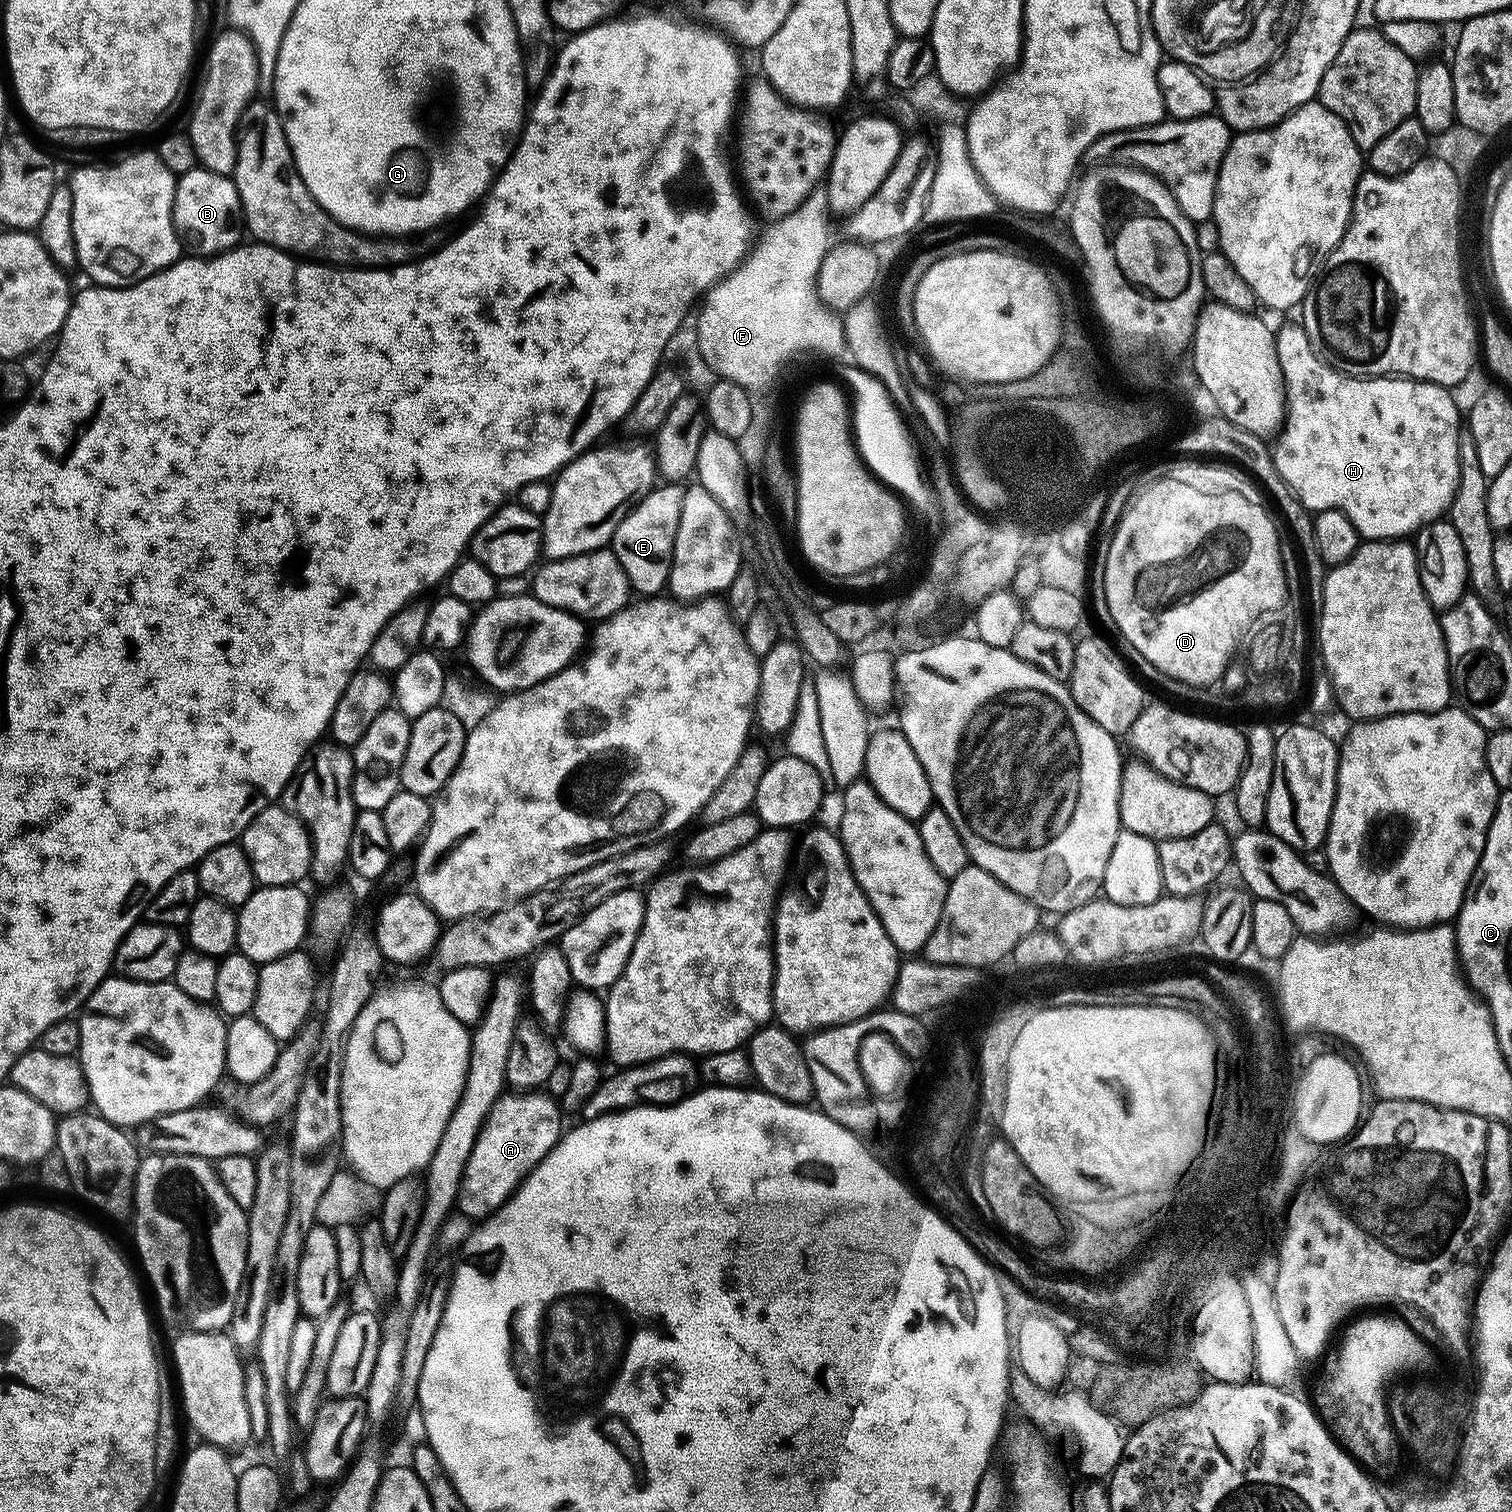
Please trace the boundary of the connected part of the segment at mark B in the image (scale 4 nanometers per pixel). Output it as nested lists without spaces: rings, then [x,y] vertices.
[[[203,166],[176,181],[176,197],[172,203],[172,224],[176,235],[192,256],[210,257],[229,251],[241,243],[242,209],[240,195],[232,176],[219,176]]]

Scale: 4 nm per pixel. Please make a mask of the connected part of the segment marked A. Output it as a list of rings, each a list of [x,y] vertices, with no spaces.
[[[508,1090],[500,1095],[485,1117],[465,1164],[459,1210],[483,1218],[500,1208],[560,1140],[560,1116],[561,1105],[547,1091]]]

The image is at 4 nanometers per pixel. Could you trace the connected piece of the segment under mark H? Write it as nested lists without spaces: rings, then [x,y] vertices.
[[[1291,347],[1279,349],[1281,361],[1286,364],[1286,402],[1288,411],[1283,430],[1279,433],[1276,448],[1272,452],[1272,461],[1276,464],[1278,474],[1288,487],[1292,489],[1297,500],[1313,513],[1325,512],[1327,508],[1336,508],[1350,522],[1364,540],[1394,540],[1408,538],[1420,531],[1426,524],[1439,520],[1452,507],[1452,499],[1460,481],[1460,437],[1462,435],[1462,412],[1456,409],[1452,396],[1447,387],[1442,384],[1428,384],[1425,380],[1410,380],[1407,378],[1393,378],[1391,376],[1377,376],[1375,378],[1361,378],[1359,376],[1345,376],[1335,368],[1325,366],[1319,359],[1292,360]]]

